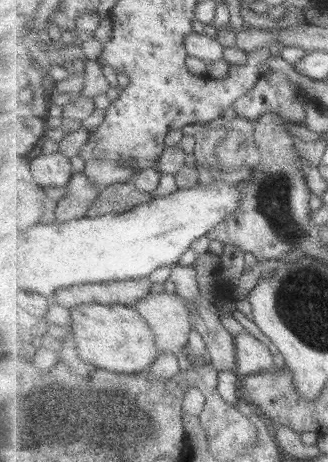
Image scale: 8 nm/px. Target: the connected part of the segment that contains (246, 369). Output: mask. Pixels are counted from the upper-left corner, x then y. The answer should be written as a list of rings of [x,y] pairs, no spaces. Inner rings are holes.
[[[247,331],[241,332],[236,335],[236,344],[238,349],[236,372],[242,378],[276,369],[273,353],[255,335]]]

